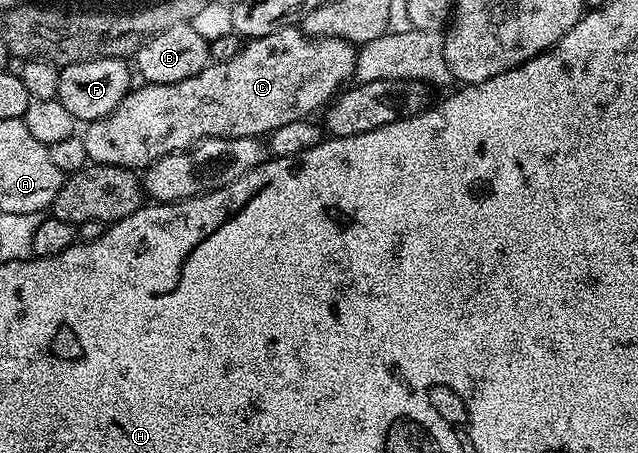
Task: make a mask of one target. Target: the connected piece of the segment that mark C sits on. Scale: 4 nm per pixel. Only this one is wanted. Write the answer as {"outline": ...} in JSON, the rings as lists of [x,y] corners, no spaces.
{"outline":[[[301,27],[281,28],[276,34],[264,34],[264,38],[246,40],[242,51],[228,62],[209,63],[200,74],[184,78],[175,84],[147,84],[142,88],[131,87],[120,106],[99,120],[89,121],[86,132],[81,133],[84,150],[88,150],[88,161],[92,164],[124,166],[145,170],[173,152],[182,152],[210,136],[216,138],[240,138],[241,136],[265,137],[288,122],[313,117],[314,111],[325,109],[339,90],[354,75],[358,48],[346,40],[319,36],[311,38]]]}

